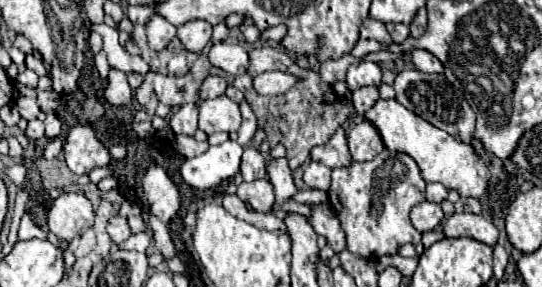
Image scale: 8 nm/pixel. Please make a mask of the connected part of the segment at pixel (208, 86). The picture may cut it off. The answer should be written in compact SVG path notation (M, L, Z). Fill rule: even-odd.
M208 76L200 86L200 102L208 98L218 98L226 90L226 80L222 76Z

